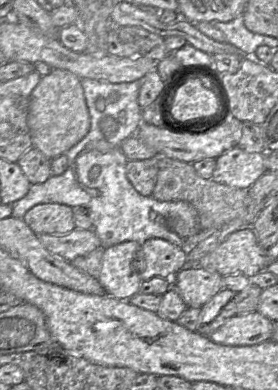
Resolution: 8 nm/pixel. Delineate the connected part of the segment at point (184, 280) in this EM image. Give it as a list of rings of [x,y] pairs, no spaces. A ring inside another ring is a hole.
[[[187,265],[170,279],[187,307],[201,308],[223,289],[223,277],[197,265]]]

